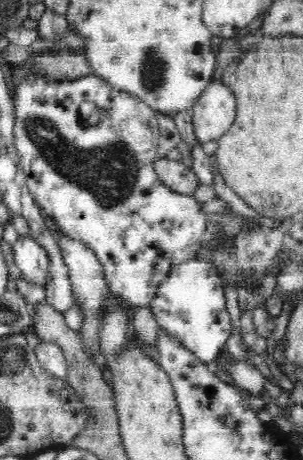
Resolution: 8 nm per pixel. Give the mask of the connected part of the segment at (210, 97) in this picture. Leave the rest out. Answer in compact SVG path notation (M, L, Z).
M213 79L191 108L195 139L203 143L225 134L236 117L232 87Z

